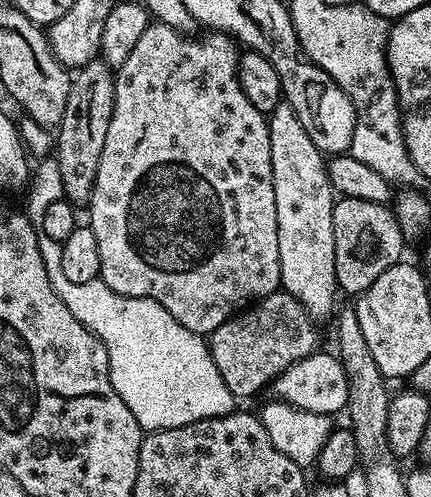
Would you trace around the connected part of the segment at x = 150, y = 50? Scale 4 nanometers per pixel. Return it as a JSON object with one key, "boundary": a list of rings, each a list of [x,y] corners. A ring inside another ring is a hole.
{"boundary":[[[149,23],[146,34],[138,38],[138,46],[130,50],[130,58],[126,58],[126,62],[115,73],[113,116],[110,118],[102,158],[98,162],[98,178],[94,178],[92,199],[86,205],[86,224],[94,230],[94,238],[98,238],[99,279],[104,280],[110,290],[123,296],[150,298],[170,310],[170,314],[174,314],[174,318],[178,318],[186,330],[207,337],[218,326],[222,326],[222,322],[280,288],[280,263],[274,170],[270,170],[269,117],[254,110],[250,98],[246,98],[242,90],[238,78],[240,52],[237,41],[227,34],[204,35],[208,36],[195,40],[195,35],[179,32],[177,28]]]}

